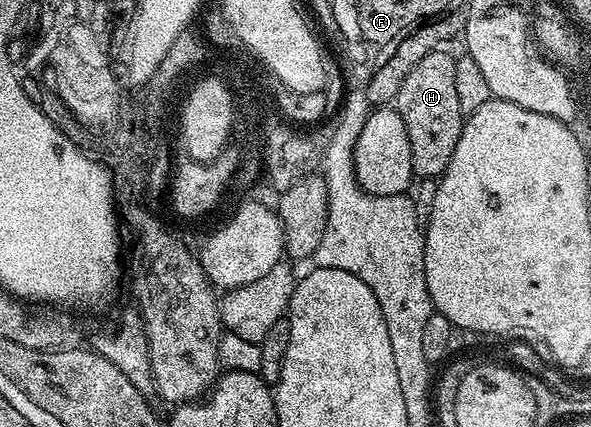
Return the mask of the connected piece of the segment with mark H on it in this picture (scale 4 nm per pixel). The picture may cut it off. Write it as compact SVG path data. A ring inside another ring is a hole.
M438 49L427 53L427 57L423 57L423 61L419 61L419 65L415 65L415 69L403 77L395 110L399 117L403 117L403 125L407 125L414 176L439 177L447 169L451 153L455 153L455 145L459 145L467 117L459 109L459 97L455 93L456 64L454 56L449 56L445 49Z

